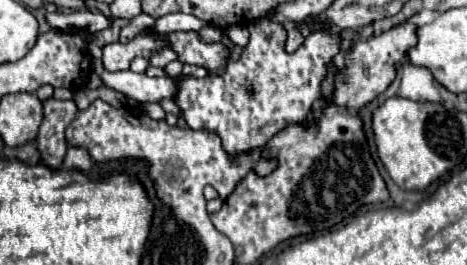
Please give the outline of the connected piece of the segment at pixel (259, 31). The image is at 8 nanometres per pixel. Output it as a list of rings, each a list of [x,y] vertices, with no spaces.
[[[269,18],[253,20],[249,26],[251,40],[245,46],[243,54],[239,60],[229,60],[227,68],[223,74],[217,76],[207,76],[207,78],[193,78],[193,76],[183,76],[179,74],[175,78],[177,92],[175,92],[175,104],[181,110],[185,122],[193,130],[211,130],[217,132],[223,140],[223,148],[231,154],[247,152],[251,148],[267,144],[279,130],[283,130],[289,124],[299,124],[307,118],[311,112],[311,106],[315,100],[321,98],[321,84],[327,78],[329,66],[333,64],[335,54],[341,50],[341,34],[337,30],[315,30],[311,32],[305,42],[297,48],[297,52],[287,52],[285,42],[287,42],[287,32],[281,24],[271,22]]]

